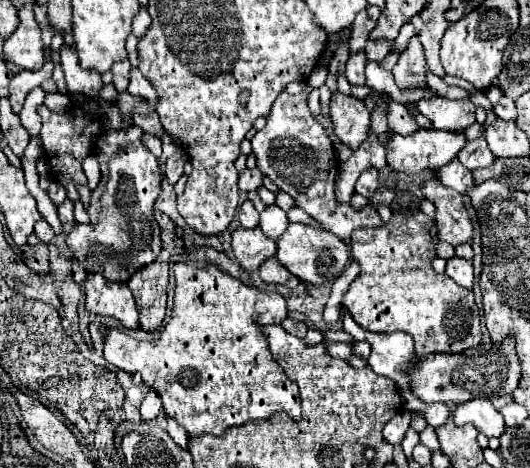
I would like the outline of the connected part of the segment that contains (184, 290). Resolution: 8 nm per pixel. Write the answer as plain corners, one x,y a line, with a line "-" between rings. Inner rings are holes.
178,262
174,264
174,276
176,304
170,322
160,332
160,338
156,342
138,342
120,330
110,330
104,344
104,358
108,364
130,374
142,374
144,384
162,398
164,412
186,428
190,436
222,436
228,426
240,426
258,418
268,420
276,412
284,412
298,422
302,418
298,386
284,374
282,366
270,354
260,328
280,324
286,318
286,300
276,292
262,292
256,286
246,286
230,274
220,272
214,264
192,268

